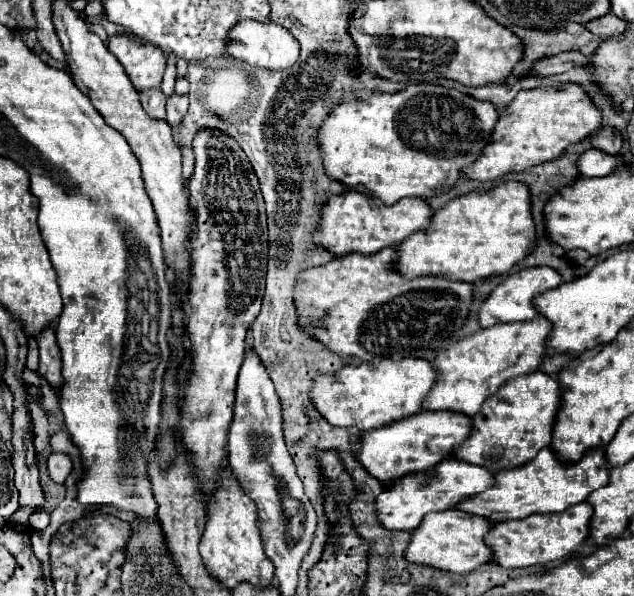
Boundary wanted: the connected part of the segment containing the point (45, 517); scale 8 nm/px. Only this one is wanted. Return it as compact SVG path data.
M34 511L34 513L30 515L30 525L32 525L34 529L38 529L38 531L46 529L48 523L50 523L50 515L48 515L46 511Z

